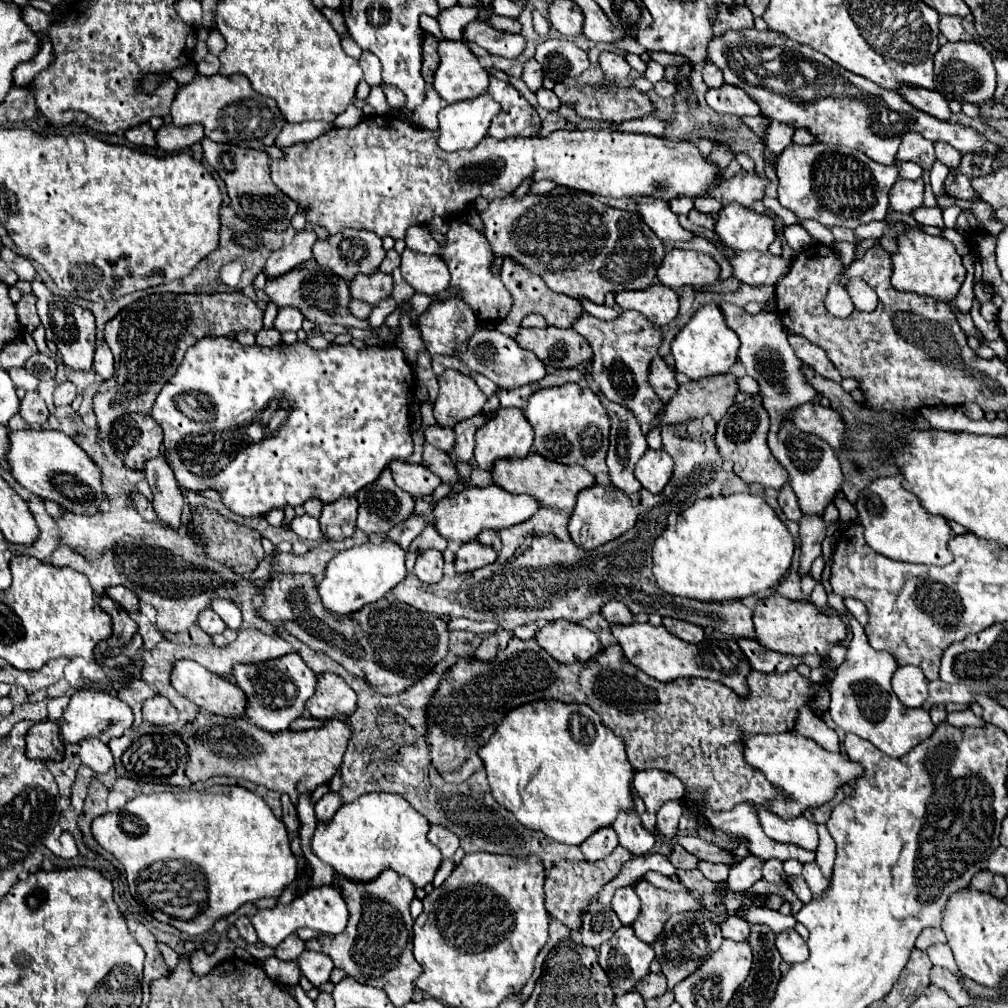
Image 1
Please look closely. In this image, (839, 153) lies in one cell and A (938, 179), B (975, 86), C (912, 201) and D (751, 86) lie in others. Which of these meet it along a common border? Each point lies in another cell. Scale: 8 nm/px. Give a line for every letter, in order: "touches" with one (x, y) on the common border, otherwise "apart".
A: apart
B: apart
C: touches (887, 193)
D: touches (854, 148)

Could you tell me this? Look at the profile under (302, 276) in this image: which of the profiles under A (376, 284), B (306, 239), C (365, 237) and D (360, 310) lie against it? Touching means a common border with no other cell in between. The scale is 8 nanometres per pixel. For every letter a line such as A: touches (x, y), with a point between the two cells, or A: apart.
A: touches (349, 290)
B: touches (291, 268)
C: touches (330, 270)
D: touches (352, 313)

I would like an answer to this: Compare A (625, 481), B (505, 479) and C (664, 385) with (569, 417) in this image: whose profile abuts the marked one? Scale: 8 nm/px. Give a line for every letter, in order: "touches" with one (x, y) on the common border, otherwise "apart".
A: touches (609, 434)
B: touches (564, 463)
C: apart

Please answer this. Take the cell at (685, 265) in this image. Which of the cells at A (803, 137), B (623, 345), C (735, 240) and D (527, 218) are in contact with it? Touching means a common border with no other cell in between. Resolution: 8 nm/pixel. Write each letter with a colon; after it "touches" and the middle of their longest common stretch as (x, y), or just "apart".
A: apart
B: apart
C: apart
D: touches (660, 265)

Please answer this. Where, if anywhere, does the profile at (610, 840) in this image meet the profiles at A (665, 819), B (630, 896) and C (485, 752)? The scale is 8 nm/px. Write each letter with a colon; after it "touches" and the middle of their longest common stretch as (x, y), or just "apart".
A: apart
B: apart
C: touches (594, 834)

